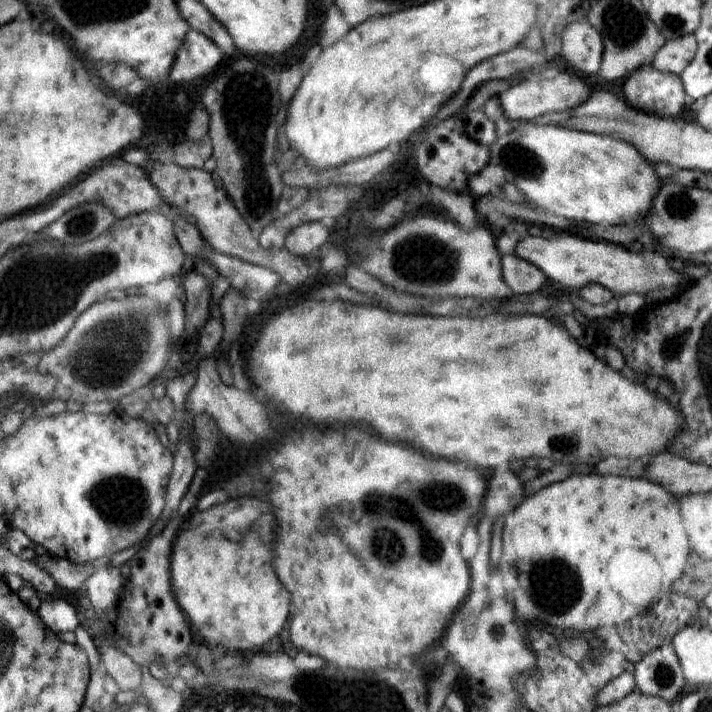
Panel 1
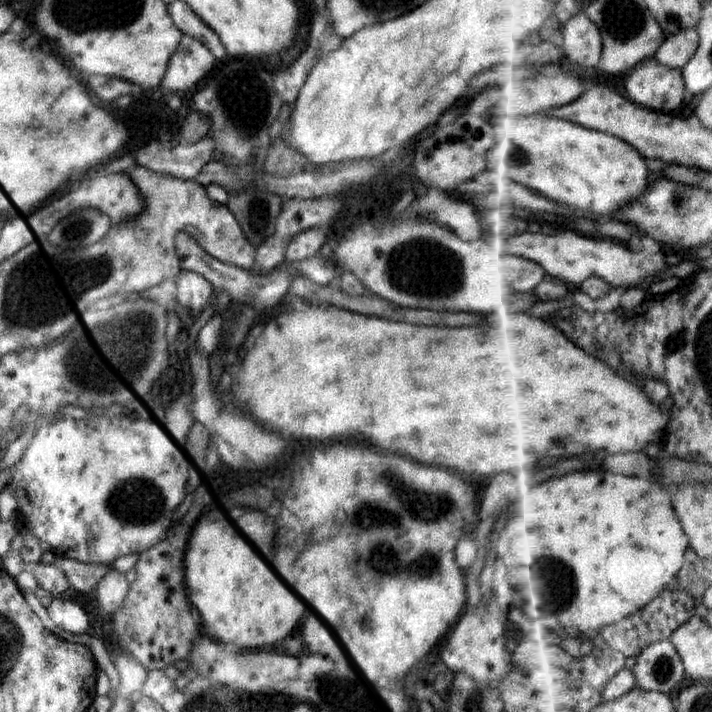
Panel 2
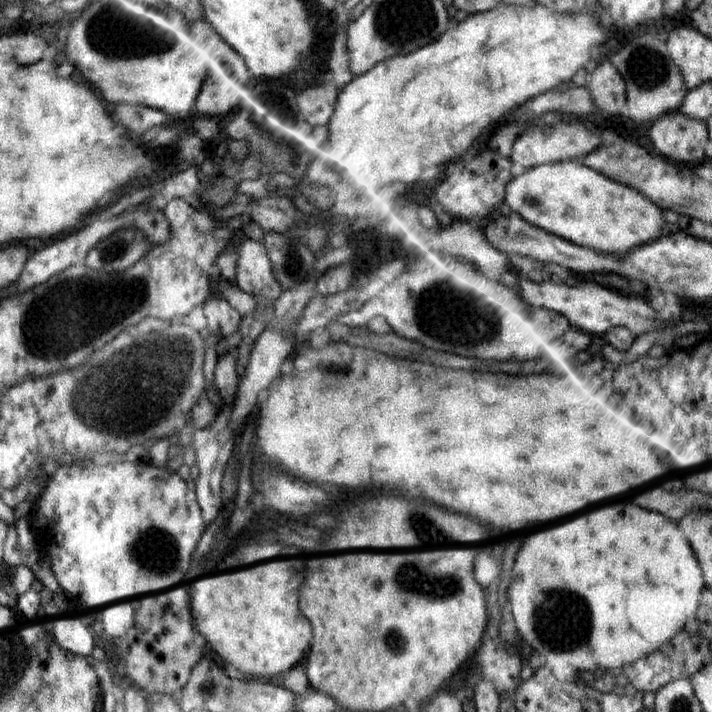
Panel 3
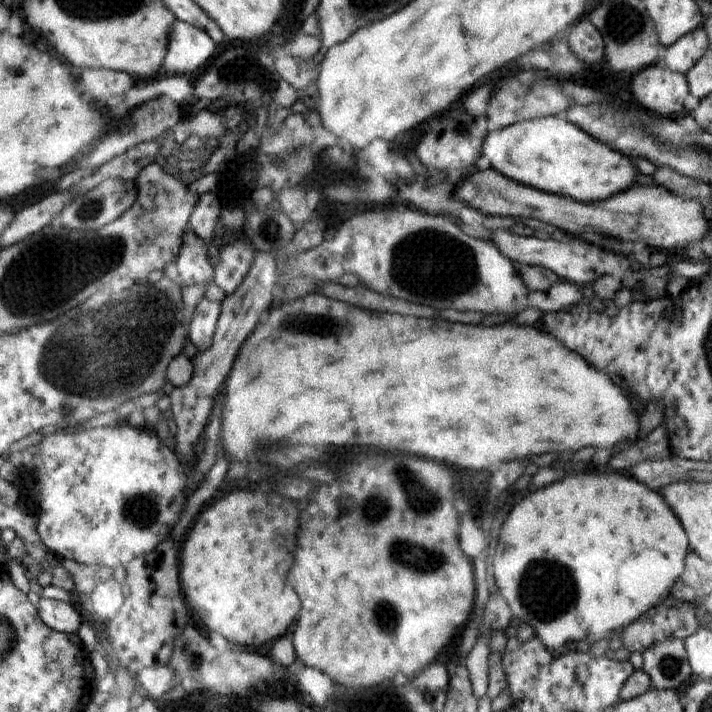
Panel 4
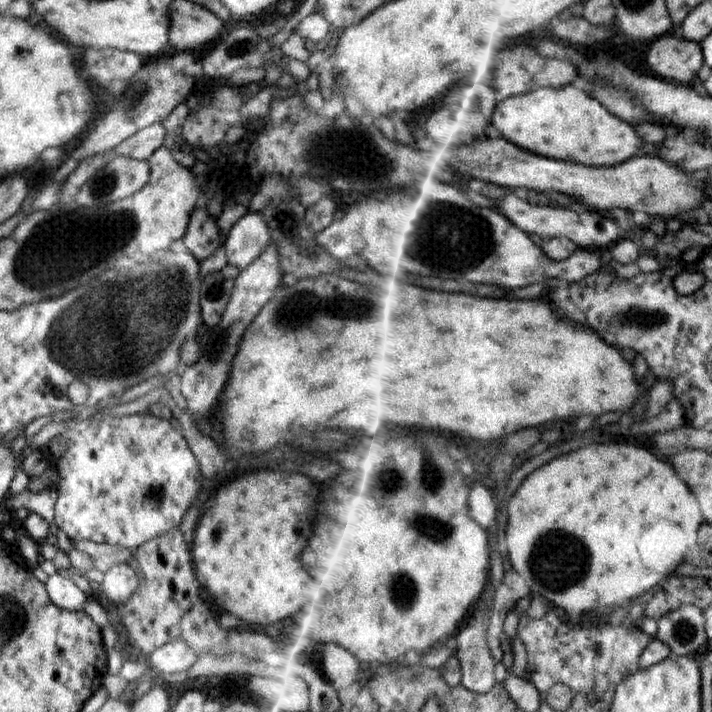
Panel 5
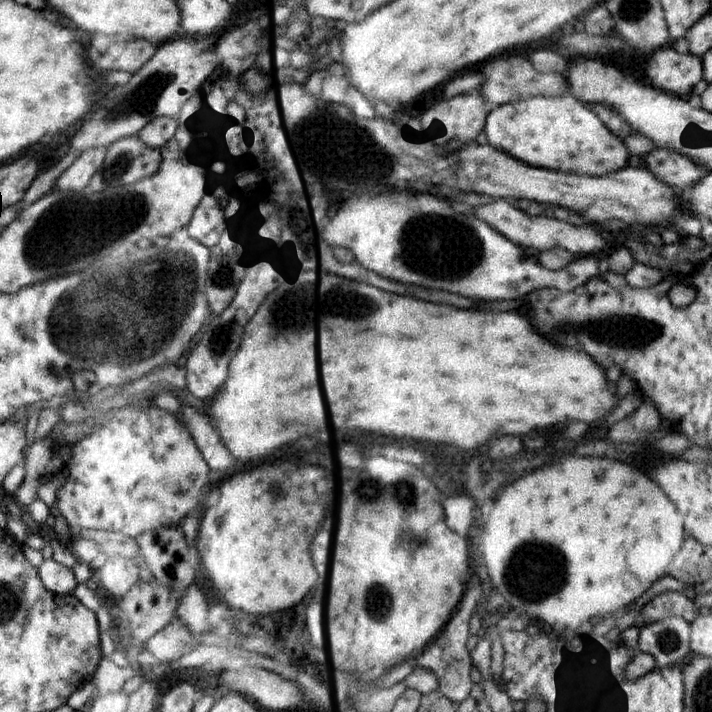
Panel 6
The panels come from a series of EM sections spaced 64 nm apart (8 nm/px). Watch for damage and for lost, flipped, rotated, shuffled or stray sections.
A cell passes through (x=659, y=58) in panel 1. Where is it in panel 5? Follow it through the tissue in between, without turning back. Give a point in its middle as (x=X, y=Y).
(x=707, y=17)

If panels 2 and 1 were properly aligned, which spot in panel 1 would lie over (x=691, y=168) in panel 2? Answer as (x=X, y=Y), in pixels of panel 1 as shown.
(x=692, y=173)

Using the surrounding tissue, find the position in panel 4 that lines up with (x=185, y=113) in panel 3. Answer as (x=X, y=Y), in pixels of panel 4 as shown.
(x=155, y=75)

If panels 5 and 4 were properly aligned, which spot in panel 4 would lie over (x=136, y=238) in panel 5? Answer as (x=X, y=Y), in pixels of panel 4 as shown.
(x=126, y=258)

